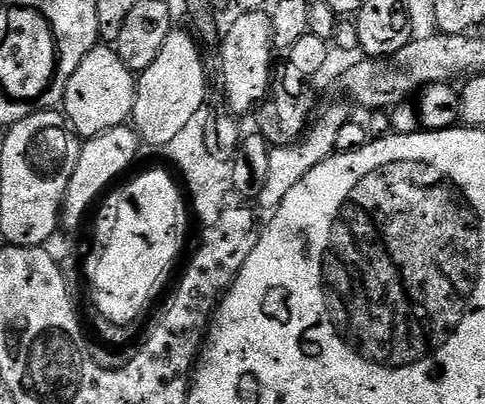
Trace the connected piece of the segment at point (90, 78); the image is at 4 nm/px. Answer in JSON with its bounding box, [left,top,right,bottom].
[61,46,136,138]

